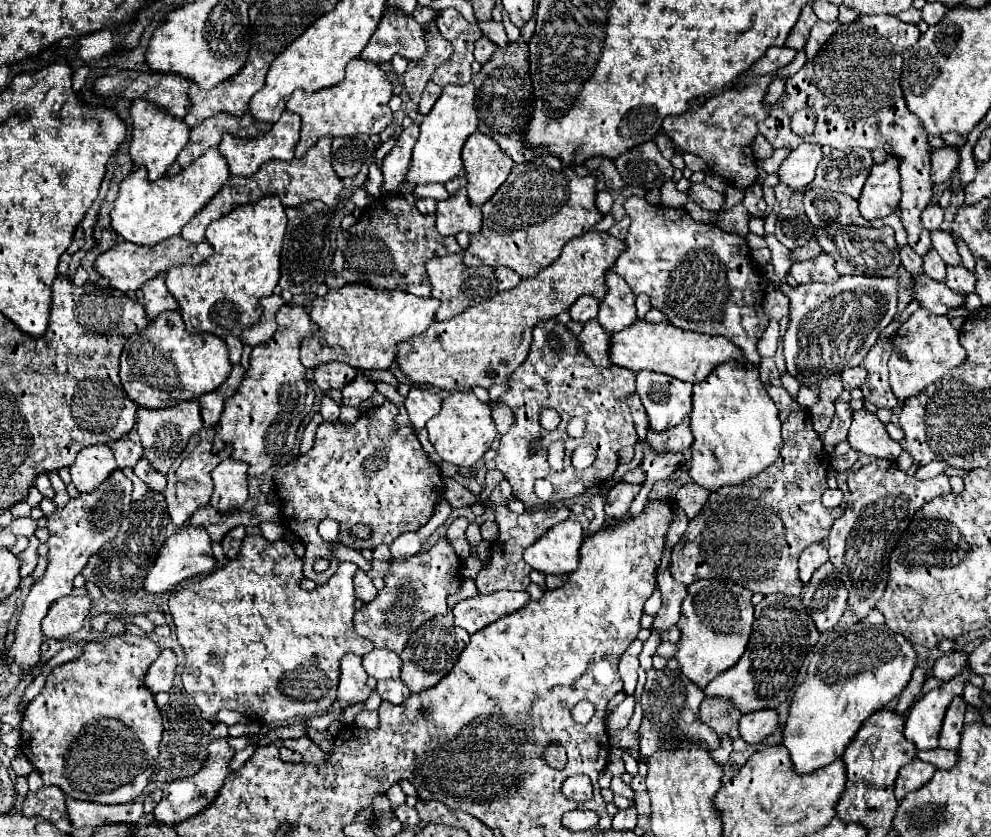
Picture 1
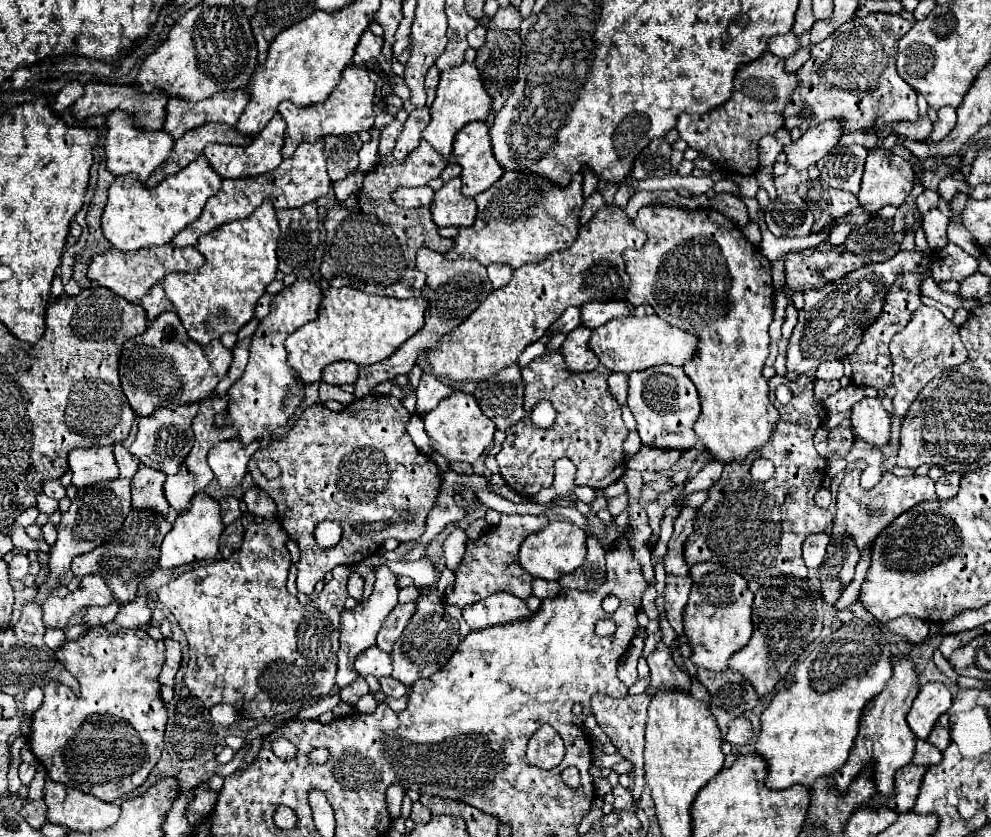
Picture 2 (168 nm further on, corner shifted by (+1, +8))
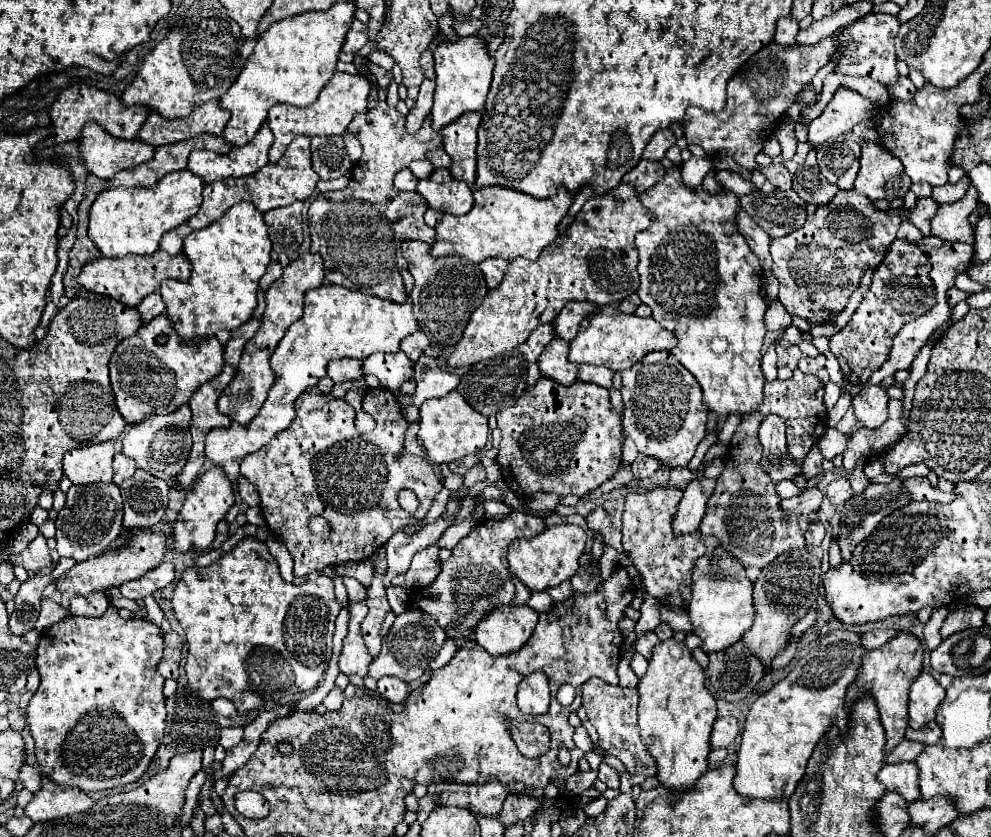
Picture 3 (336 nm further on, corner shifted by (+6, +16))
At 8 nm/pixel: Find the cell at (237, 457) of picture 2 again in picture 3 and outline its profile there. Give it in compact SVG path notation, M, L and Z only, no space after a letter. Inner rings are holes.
M320 286L308 290L304 296L302 318L288 328L270 358L270 368L274 370L276 382L268 390L268 398L262 404L258 416L254 416L252 422L246 426L232 422L228 428L208 432L206 456L212 458L214 464L220 464L230 476L230 480L236 482L240 478L240 460L246 454L252 454L264 444L268 444L276 432L290 426L296 416L296 398L308 388L316 386L318 380L326 376L328 362L340 358L364 360L374 352L398 352L402 338L414 334L416 330L418 324L408 302L392 304L390 300L366 296L362 292L354 292L342 286Z

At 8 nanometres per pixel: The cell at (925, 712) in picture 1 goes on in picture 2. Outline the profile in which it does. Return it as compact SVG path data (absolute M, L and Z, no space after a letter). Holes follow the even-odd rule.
M943 682L925 684L907 714L907 724L913 734L925 740L931 734L931 728L935 726L937 718L951 708L951 700L953 696Z

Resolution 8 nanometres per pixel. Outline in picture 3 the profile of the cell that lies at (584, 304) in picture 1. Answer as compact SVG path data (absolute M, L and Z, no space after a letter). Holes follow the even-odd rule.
M552 324L548 326L540 326L536 328L528 340L520 346L516 346L512 352L504 352L496 358L478 362L474 366L470 366L468 372L464 372L460 376L460 384L458 384L458 392L464 396L464 400L478 410L484 416L494 416L504 408L510 408L512 404L516 404L516 400L522 396L524 388L526 388L526 370L530 364L534 364L538 360L538 356L542 354L544 346L552 340Z

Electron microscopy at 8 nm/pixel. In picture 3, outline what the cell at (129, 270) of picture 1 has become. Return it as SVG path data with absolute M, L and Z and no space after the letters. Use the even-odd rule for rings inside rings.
M158 250L152 256L122 256L120 260L108 260L108 258L92 260L82 268L78 276L78 284L84 286L88 292L112 296L114 300L126 304L128 308L136 308L148 294L160 288L162 280L174 278L186 282L190 278L190 270L192 266L184 254L168 256L166 252Z

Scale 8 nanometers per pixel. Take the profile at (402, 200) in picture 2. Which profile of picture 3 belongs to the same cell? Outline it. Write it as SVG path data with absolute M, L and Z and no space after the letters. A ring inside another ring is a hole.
M408 168L400 170L400 172L396 174L396 178L394 178L394 186L396 186L398 190L416 190L416 184L418 184L418 178L416 178Z

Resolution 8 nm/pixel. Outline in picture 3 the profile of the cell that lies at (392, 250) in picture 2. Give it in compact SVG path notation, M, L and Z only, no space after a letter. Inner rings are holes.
M372 62L368 64L368 72L378 86L380 102L374 110L356 116L356 120L348 124L348 132L362 144L362 158L354 164L350 184L344 190L322 192L310 204L310 250L324 258L324 272L330 284L404 304L408 296L398 270L406 268L406 260L400 256L400 244L408 238L430 244L436 232L424 222L424 212L428 210L424 198L416 192L398 192L392 186L392 180L400 168L406 168L412 160L426 158L428 150L438 148L442 136L430 126L430 116L418 132L410 134L406 130L406 116L386 104L386 88L394 78L392 72L386 72Z

